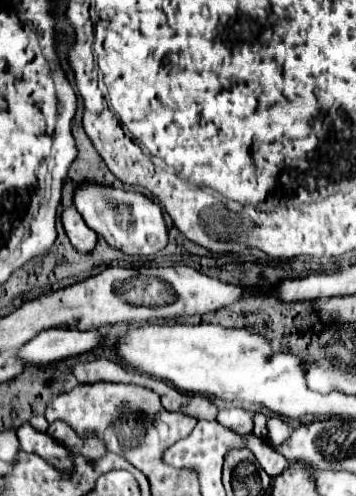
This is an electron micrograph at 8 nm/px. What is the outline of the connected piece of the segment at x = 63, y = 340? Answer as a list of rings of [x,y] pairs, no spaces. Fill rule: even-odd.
[[[48,328],[38,332],[20,352],[20,358],[32,364],[48,364],[72,356],[80,356],[96,350],[104,342],[98,330],[70,330],[70,328]]]

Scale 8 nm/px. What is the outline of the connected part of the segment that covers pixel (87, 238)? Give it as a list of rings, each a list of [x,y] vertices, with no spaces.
[[[74,206],[64,210],[64,214],[62,214],[62,224],[64,224],[64,230],[66,230],[72,246],[74,246],[78,252],[90,254],[90,252],[96,248],[98,234],[86,226],[86,222],[82,220],[82,216],[78,214],[78,210],[76,210]]]

